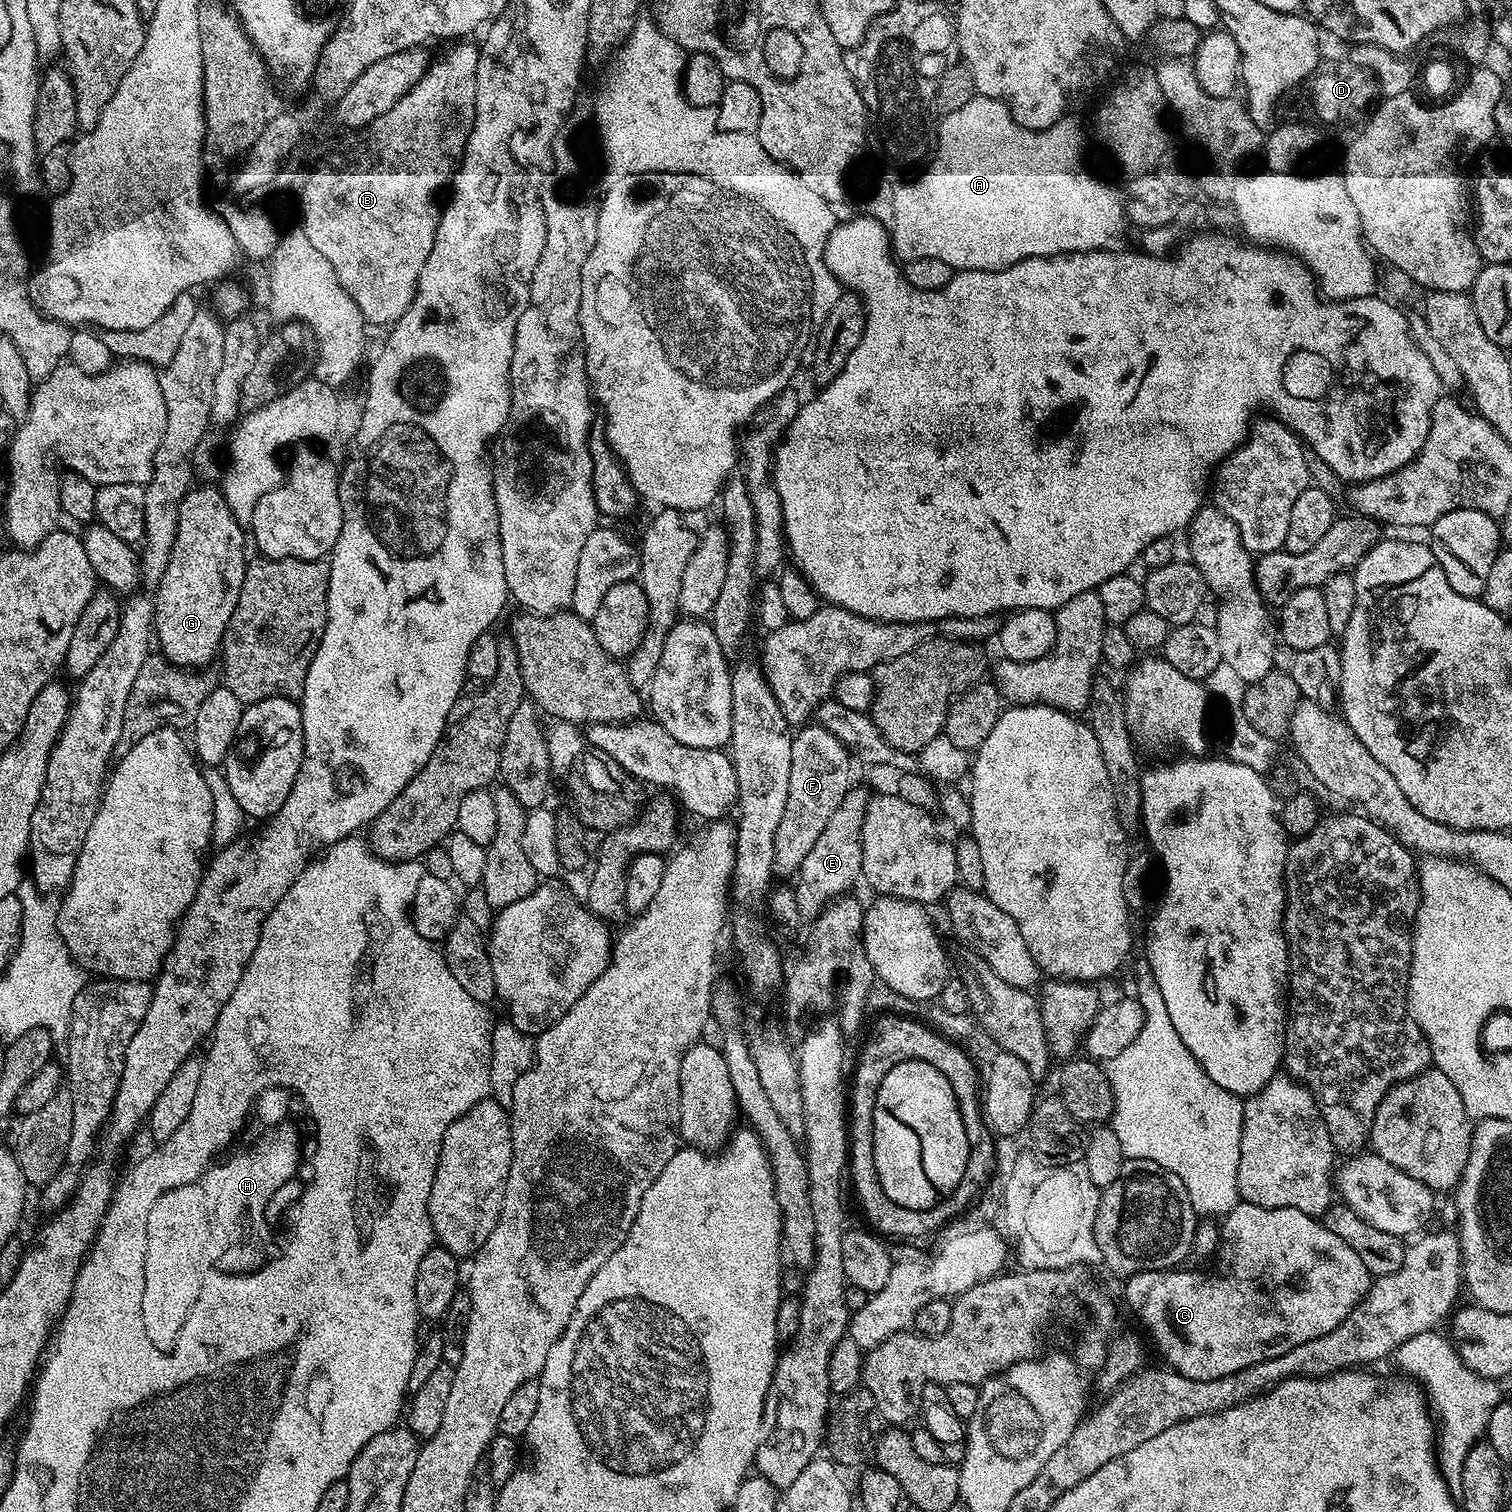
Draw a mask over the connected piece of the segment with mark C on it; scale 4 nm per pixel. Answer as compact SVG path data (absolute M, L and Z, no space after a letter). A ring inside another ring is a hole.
M1239 1203L1228 1211L1228 1215L1223 1217L1219 1225L1220 1246L1218 1255L1215 1257L1216 1269L1213 1272L1180 1272L1184 1270L1165 1270L1163 1272L1139 1272L1127 1277L1124 1284L1124 1300L1132 1307L1132 1312L1144 1323L1146 1331L1152 1335L1152 1340L1156 1343L1156 1348L1160 1351L1160 1356L1165 1365L1171 1371L1182 1374L1186 1378L1195 1380L1209 1380L1210 1378L1222 1378L1234 1374L1238 1370L1246 1370L1255 1364L1266 1362L1270 1358L1278 1358L1286 1354L1286 1350L1294 1350L1294 1346L1302 1346L1302 1342L1310 1342L1322 1334L1330 1334L1334 1326L1338 1326L1364 1300L1364 1295L1368 1292L1368 1287L1373 1282L1373 1275L1362 1266L1362 1258L1338 1238L1338 1234L1330 1231L1317 1217L1307 1216L1302 1210L1293 1208L1267 1208L1257 1204Z

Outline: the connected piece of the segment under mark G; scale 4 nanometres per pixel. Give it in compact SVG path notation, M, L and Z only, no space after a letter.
M200 487L204 488L189 488L182 502L172 553L154 592L154 636L164 659L177 666L206 666L212 655L221 651L230 614L242 594L246 567L245 529L234 518L219 487Z

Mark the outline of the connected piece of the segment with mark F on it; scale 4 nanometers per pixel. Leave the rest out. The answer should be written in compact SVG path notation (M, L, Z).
M815 722L801 727L793 735L792 744L790 788L782 820L778 823L777 833L774 834L772 864L773 873L777 877L789 878L799 873L806 854L810 854L814 842L818 842L818 834L822 834L822 829L826 827L826 822L830 822L834 810L838 810L842 798L846 798L853 783L852 764L854 765L848 747L834 734L830 734L830 730Z

